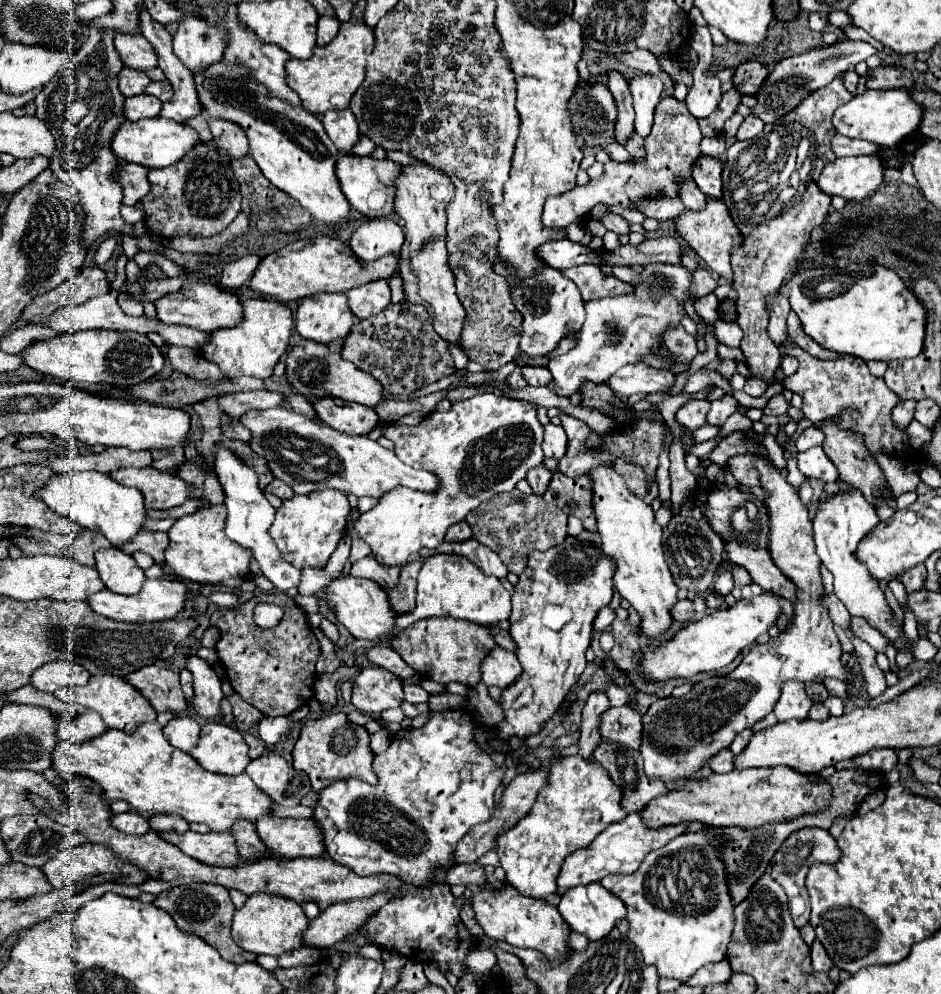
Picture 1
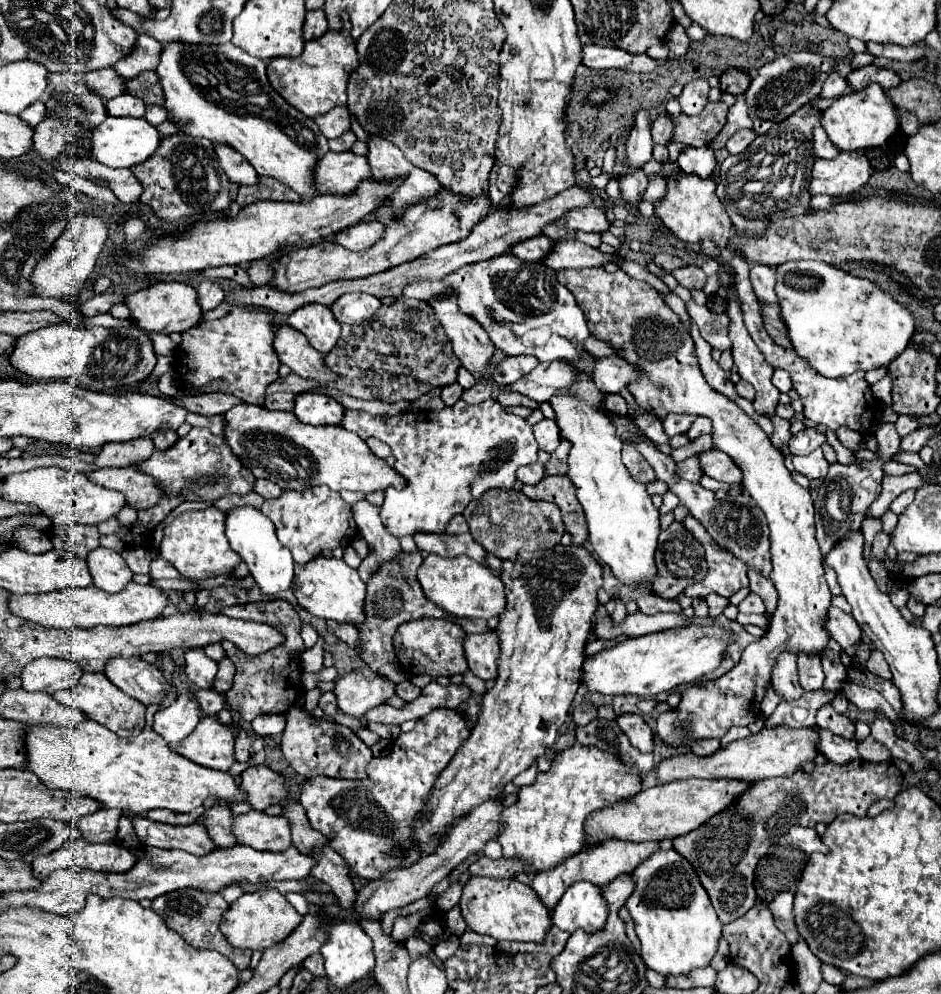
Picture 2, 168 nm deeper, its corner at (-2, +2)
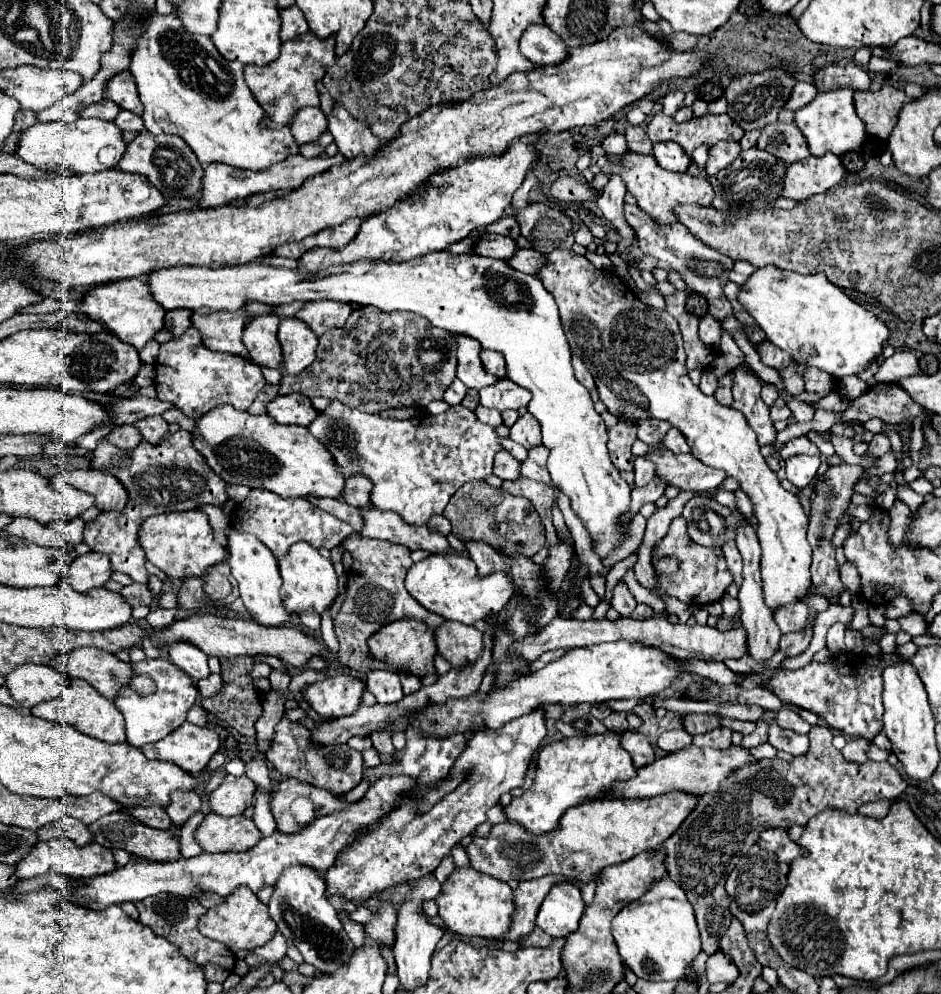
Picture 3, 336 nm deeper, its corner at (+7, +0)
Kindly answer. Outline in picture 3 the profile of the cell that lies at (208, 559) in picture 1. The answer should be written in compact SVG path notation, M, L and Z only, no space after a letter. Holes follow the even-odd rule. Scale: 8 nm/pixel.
M186 510L186 512L150 516L148 520L144 520L140 528L140 544L146 552L146 558L172 580L176 578L186 580L192 576L202 576L206 568L220 564L226 556L224 546L216 542L208 516L202 510Z

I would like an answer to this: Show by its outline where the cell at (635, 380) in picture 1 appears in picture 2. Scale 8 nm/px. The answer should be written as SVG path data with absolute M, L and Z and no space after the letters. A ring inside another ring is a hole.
M615 356L597 358L593 366L593 378L599 390L603 390L605 394L615 394L621 392L627 386L627 382L637 380L639 370L635 370L635 366L627 366L627 362Z

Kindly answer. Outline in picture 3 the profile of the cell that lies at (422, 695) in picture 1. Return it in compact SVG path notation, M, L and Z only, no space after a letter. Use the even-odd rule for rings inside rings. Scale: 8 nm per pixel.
M374 670L366 676L366 690L376 696L382 704L394 704L402 700L402 684L396 672L390 670Z

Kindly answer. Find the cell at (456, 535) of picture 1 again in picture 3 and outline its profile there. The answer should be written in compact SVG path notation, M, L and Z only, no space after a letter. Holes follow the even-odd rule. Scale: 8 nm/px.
M432 516L432 518L428 520L428 528L430 528L430 530L436 530L436 532L440 532L440 534L444 534L444 536L448 536L448 534L452 532L452 524L450 524L450 520L446 520L444 516Z

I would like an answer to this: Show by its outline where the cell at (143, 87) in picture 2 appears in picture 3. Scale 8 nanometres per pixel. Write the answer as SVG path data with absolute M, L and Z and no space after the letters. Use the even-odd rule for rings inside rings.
M128 70L122 72L122 74L116 74L108 82L106 98L112 100L112 102L116 102L124 110L130 110L134 114L142 114L142 102L138 100L138 90L136 90L134 78L130 76Z

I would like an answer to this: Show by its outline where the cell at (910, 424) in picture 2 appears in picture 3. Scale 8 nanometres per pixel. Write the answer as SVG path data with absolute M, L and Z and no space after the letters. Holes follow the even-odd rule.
M878 432L878 434L874 434L874 438L872 438L872 442L870 442L870 446L868 446L868 452L872 454L872 456L882 456L882 454L886 454L890 450L890 440L888 440L888 436L884 434L884 432Z

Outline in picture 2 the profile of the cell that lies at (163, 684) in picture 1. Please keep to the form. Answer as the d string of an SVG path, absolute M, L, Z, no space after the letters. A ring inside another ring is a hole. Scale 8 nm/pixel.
M109 658L103 674L125 694L143 702L145 706L161 702L169 684L161 670L141 658Z

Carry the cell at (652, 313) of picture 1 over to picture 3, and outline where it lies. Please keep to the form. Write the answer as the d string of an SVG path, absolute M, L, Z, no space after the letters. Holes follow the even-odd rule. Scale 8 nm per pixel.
M506 378L480 390L480 404L486 408L496 408L500 412L508 408L514 408L514 410L526 408L528 402L530 402L530 392L526 392L526 388Z

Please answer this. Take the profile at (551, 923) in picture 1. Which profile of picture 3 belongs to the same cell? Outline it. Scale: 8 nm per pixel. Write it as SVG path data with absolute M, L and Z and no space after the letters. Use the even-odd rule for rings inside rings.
M458 868L442 884L442 892L436 896L438 914L448 926L448 930L464 936L484 936L502 938L510 930L512 914L516 910L512 888L492 876L480 874L474 868Z

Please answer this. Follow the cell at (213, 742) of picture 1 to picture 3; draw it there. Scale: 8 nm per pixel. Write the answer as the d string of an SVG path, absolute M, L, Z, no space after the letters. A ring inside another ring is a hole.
M184 722L164 740L144 744L142 752L150 760L168 760L178 764L192 776L200 776L206 770L206 764L210 762L214 752L218 752L218 746L220 738L214 730Z

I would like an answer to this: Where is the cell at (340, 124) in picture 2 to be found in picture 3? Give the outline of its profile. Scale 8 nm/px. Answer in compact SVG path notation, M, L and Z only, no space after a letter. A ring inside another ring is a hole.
M302 108L290 128L298 144L316 142L326 132L326 114L320 108Z

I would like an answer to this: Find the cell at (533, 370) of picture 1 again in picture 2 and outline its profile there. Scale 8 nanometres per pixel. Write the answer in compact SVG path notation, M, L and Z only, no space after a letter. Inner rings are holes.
M507 356L493 372L493 380L501 386L517 382L519 378L523 378L523 374L531 372L539 362L535 362L535 358L531 356Z

